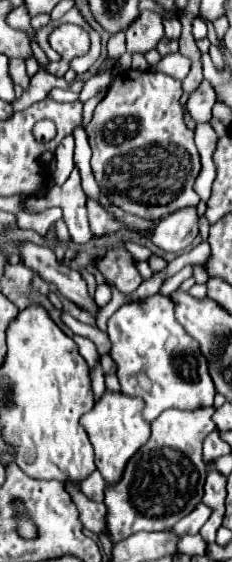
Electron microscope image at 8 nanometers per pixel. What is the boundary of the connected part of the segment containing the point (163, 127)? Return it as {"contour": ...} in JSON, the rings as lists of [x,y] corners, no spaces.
{"contour":[[[125,70],[115,74],[107,96],[85,126],[93,150],[93,176],[105,198],[121,210],[145,220],[159,220],[179,208],[199,204],[193,182],[201,162],[193,132],[185,126],[179,98],[181,82],[157,70]]]}

